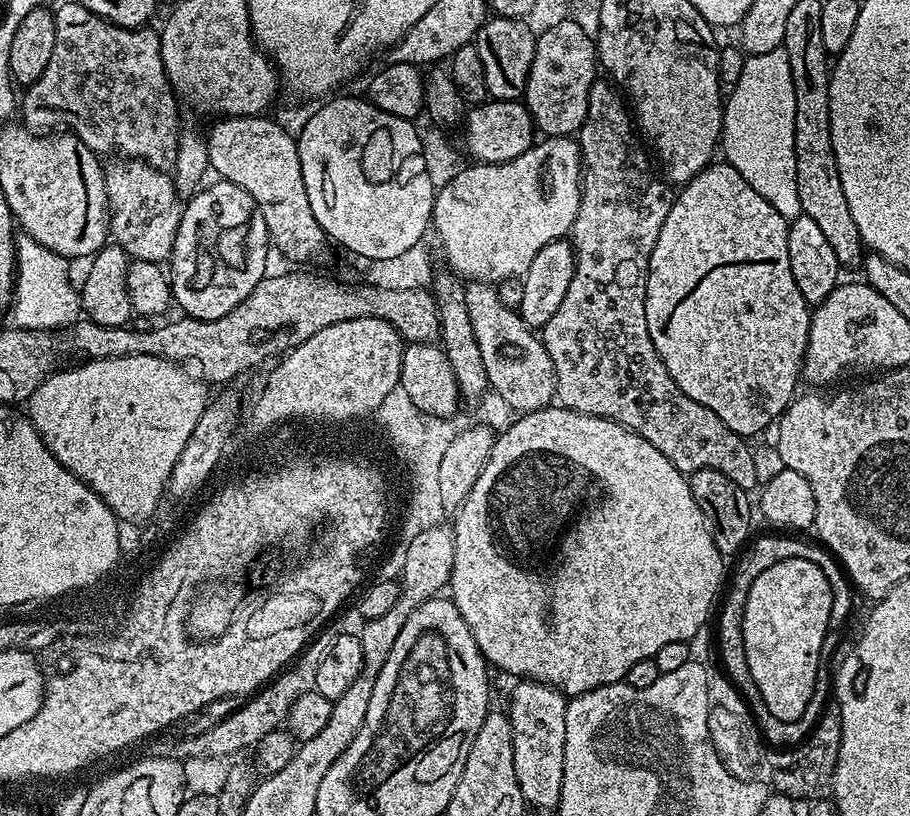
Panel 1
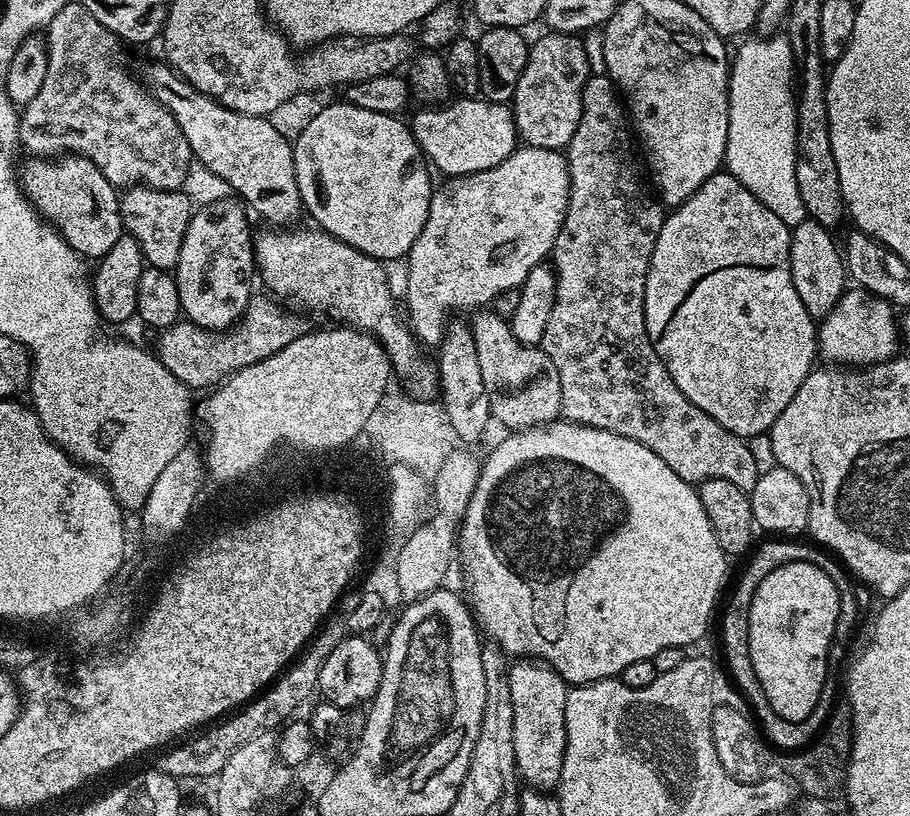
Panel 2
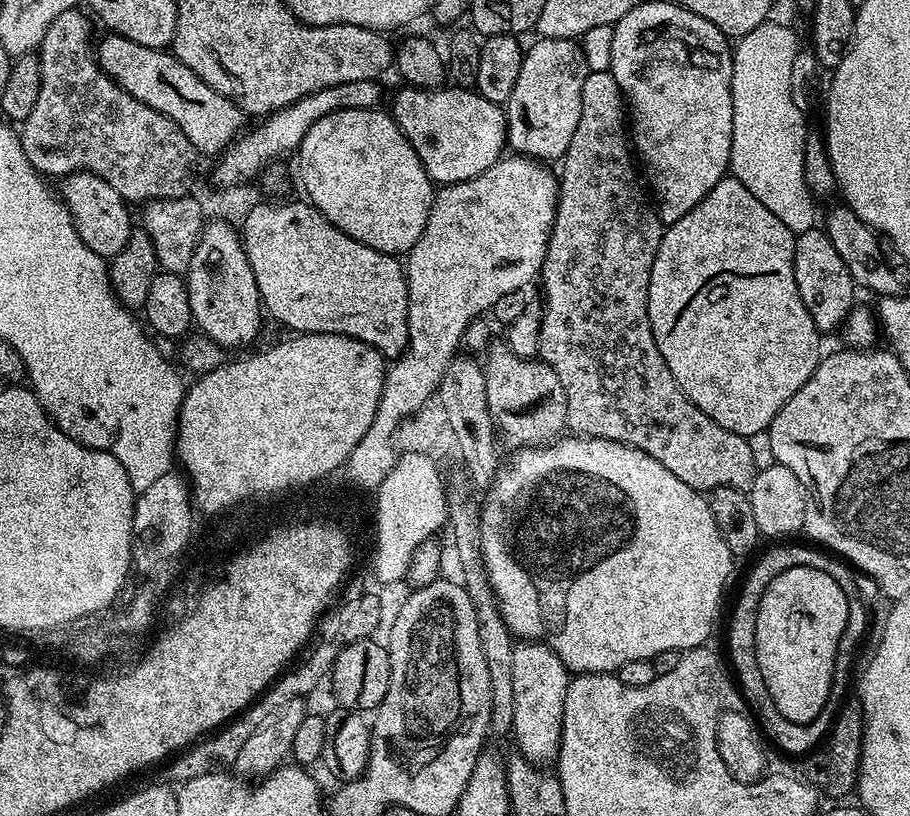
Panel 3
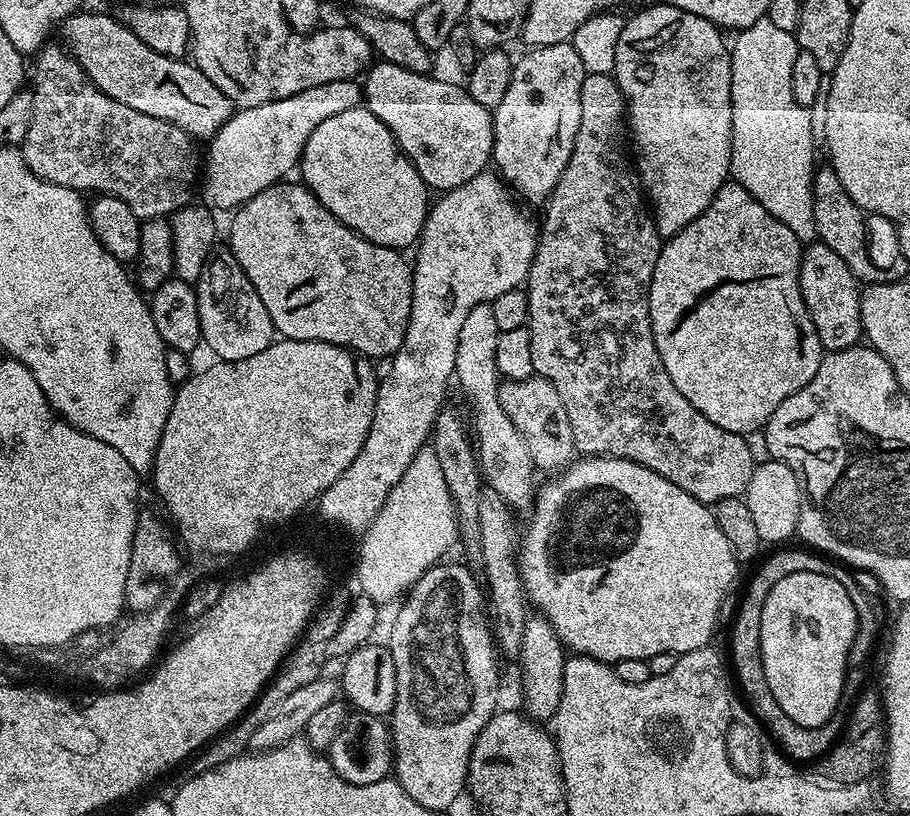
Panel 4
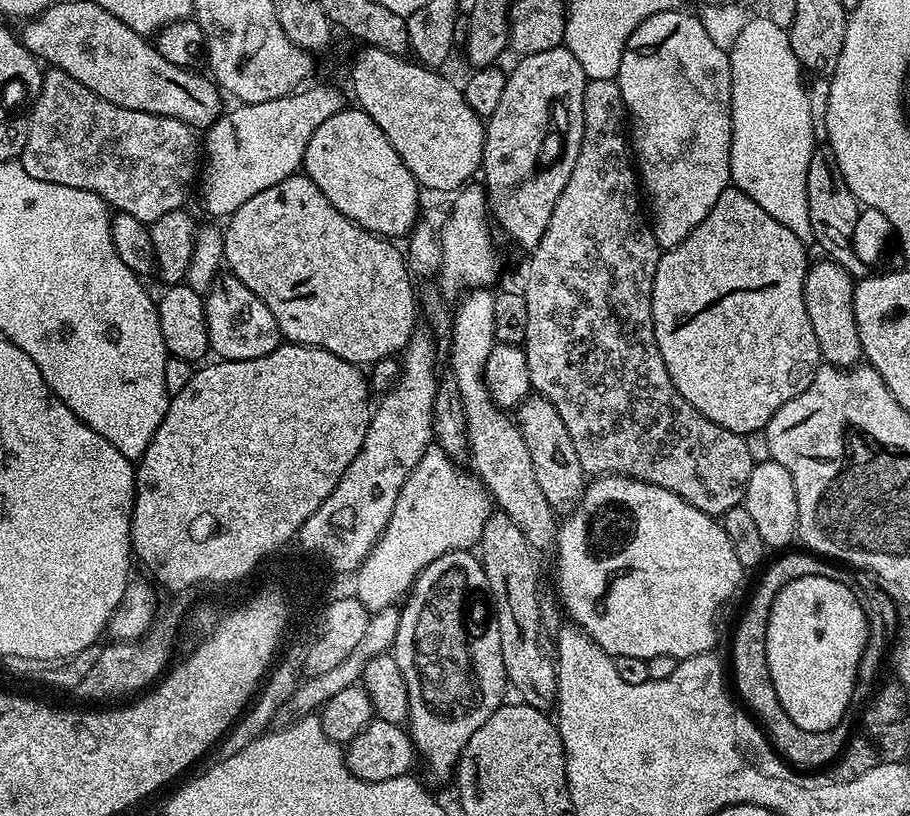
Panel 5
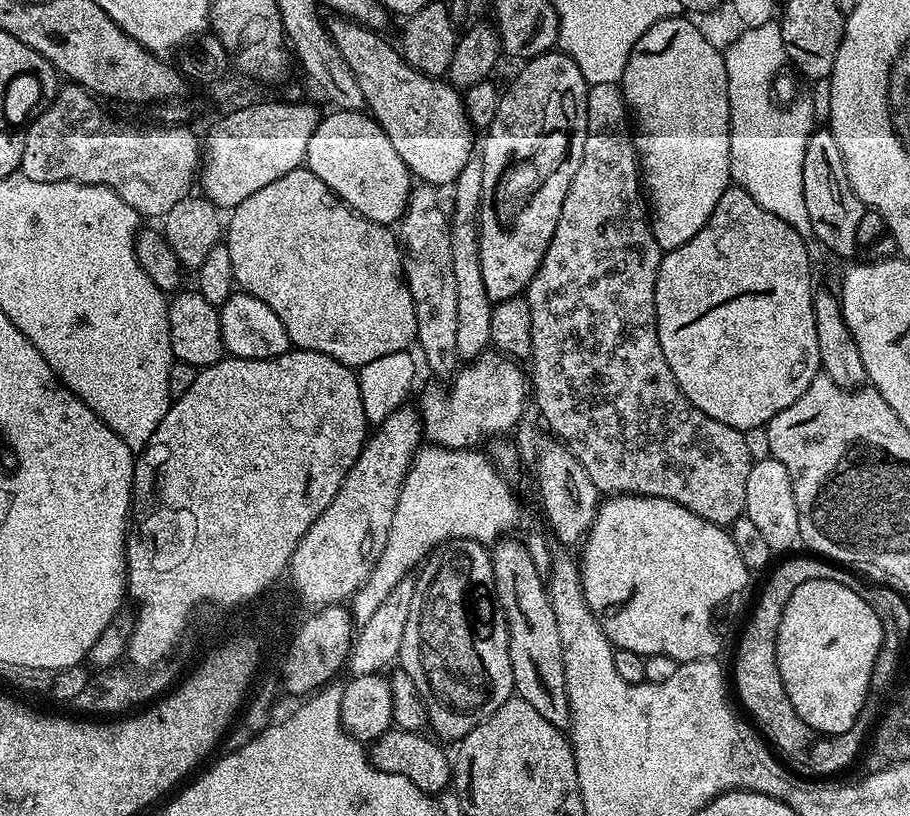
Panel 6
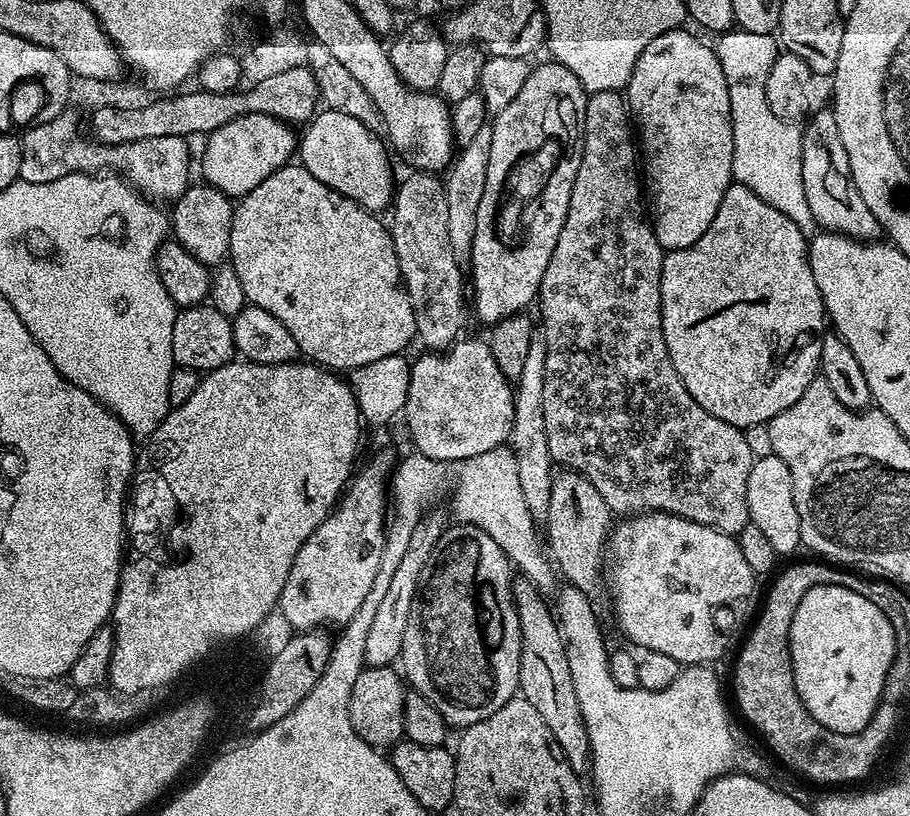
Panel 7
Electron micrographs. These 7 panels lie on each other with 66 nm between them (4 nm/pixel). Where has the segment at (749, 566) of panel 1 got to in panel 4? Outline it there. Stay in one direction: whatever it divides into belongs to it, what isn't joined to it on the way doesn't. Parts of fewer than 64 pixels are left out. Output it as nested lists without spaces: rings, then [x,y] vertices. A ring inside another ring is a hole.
[[[780,546],[772,552],[768,557],[765,555],[759,561],[760,569],[752,576],[752,581],[748,584],[748,589],[744,592],[744,597],[740,600],[740,609],[736,612],[736,621],[732,624],[732,660],[730,658],[730,668],[734,673],[735,683],[738,685],[739,691],[742,693],[743,699],[749,709],[758,717],[759,722],[769,733],[775,734],[774,740],[777,745],[782,749],[784,756],[791,758],[796,762],[804,762],[800,760],[812,760],[812,762],[819,761],[820,757],[836,743],[837,739],[833,736],[832,732],[840,735],[842,731],[842,724],[832,724],[832,728],[828,728],[828,732],[808,732],[808,736],[788,736],[782,728],[782,717],[780,715],[780,707],[778,702],[774,702],[774,694],[770,694],[770,686],[766,682],[766,670],[762,670],[762,650],[760,649],[760,627],[762,626],[762,606],[766,606],[766,597],[769,596],[770,590],[774,590],[774,585],[782,578],[786,578],[787,572],[800,572],[800,568],[816,568],[816,572],[836,572],[836,576],[840,576],[840,580],[844,580],[844,584],[852,584],[852,600],[856,600],[856,608],[860,608],[860,616],[864,616],[864,632],[860,632],[860,644],[873,644],[877,643],[878,638],[876,635],[880,632],[880,620],[876,617],[876,608],[873,601],[869,600],[864,604],[865,600],[869,599],[869,593],[864,588],[856,592],[862,586],[861,581],[854,575],[852,579],[848,580],[853,573],[849,571],[843,563],[837,562],[832,558],[825,558],[823,555],[817,554],[812,550],[805,550],[800,548],[788,548],[792,546]]]

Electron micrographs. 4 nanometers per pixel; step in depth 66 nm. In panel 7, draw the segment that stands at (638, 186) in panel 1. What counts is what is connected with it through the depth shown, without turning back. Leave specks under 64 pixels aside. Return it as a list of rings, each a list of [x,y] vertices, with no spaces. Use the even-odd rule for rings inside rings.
[[[616,90],[591,93],[586,102],[582,166],[578,166],[578,178],[574,178],[574,190],[570,190],[570,210],[566,214],[562,234],[558,234],[558,246],[554,246],[554,254],[550,254],[550,266],[546,266],[546,274],[542,274],[538,297],[540,316],[544,319],[542,339],[544,349],[548,352],[546,386],[542,390],[542,406],[546,414],[546,442],[550,442],[553,461],[561,469],[581,472],[594,486],[594,490],[602,494],[602,502],[606,502],[606,506],[612,509],[613,513],[627,518],[645,512],[669,512],[690,522],[709,524],[719,532],[736,537],[750,523],[746,506],[746,478],[750,478],[753,462],[750,446],[746,446],[746,438],[741,429],[730,426],[730,422],[722,422],[722,418],[714,418],[714,414],[702,410],[702,406],[698,406],[698,402],[690,398],[690,390],[686,390],[678,370],[674,370],[674,362],[670,362],[670,350],[666,350],[660,313],[660,283],[665,255],[665,249],[661,248],[658,238],[652,233],[651,223],[646,219],[646,204],[642,199],[642,172],[638,167],[638,144],[630,127],[630,109],[625,97]]]

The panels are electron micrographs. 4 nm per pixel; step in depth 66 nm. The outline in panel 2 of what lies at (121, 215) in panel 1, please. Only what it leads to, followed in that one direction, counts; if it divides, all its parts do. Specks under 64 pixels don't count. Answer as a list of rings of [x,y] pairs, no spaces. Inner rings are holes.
[[[133,186],[120,196],[120,213],[124,219],[125,233],[140,244],[145,261],[153,268],[175,269],[194,213],[194,203],[190,197],[183,190],[160,192],[157,188]]]

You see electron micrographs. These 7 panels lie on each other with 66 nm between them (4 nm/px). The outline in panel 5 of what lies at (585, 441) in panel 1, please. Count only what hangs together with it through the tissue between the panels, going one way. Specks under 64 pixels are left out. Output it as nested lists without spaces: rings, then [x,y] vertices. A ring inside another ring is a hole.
[[[600,474],[595,477],[596,480],[587,485],[584,490],[584,495],[580,497],[578,503],[567,513],[568,517],[559,521],[554,537],[554,545],[556,544],[556,578],[554,577],[555,590],[559,595],[559,603],[562,605],[563,611],[566,613],[567,619],[576,627],[582,629],[588,637],[590,637],[598,646],[602,646],[602,650],[606,650],[609,656],[615,658],[617,656],[629,656],[630,658],[642,658],[648,661],[650,658],[658,658],[658,654],[670,654],[675,656],[677,661],[687,660],[690,656],[703,656],[711,653],[712,648],[716,644],[716,611],[720,608],[720,603],[723,600],[728,600],[732,596],[732,591],[740,584],[740,579],[746,576],[744,569],[738,562],[738,554],[734,554],[734,546],[730,546],[730,538],[726,534],[723,523],[715,516],[708,516],[702,510],[698,510],[690,502],[686,502],[678,494],[674,494],[670,490],[666,490],[662,486],[654,486],[650,482],[642,482],[635,480],[633,476],[617,476],[615,474]]]

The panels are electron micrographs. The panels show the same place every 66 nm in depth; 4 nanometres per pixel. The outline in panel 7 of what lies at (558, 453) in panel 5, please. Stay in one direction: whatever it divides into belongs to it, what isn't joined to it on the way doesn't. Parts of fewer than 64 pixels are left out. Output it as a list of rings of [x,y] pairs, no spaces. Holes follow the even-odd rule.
[[[560,470],[552,477],[550,514],[546,514],[546,547],[558,569],[569,585],[579,592],[592,594],[600,584],[600,571],[606,568],[606,545],[614,524],[612,509],[602,502],[602,494],[594,490],[591,482],[581,472]]]

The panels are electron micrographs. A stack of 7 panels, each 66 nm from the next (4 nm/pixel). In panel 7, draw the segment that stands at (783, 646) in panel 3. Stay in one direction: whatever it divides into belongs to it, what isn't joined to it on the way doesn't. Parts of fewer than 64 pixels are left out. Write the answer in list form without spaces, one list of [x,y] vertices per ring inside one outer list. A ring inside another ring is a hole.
[[[821,586],[816,592],[807,592],[804,604],[796,611],[796,624],[792,624],[792,660],[796,660],[796,685],[800,687],[800,696],[812,712],[816,712],[816,720],[824,720],[828,728],[840,728],[840,732],[856,732],[864,720],[868,720],[868,712],[872,712],[872,704],[876,704],[876,692],[880,692],[880,680],[884,680],[884,668],[888,668],[888,660],[892,660],[892,628],[888,628],[890,619],[884,620],[868,600],[860,600],[860,596],[852,596],[852,592],[844,592],[844,588],[827,588]]]

